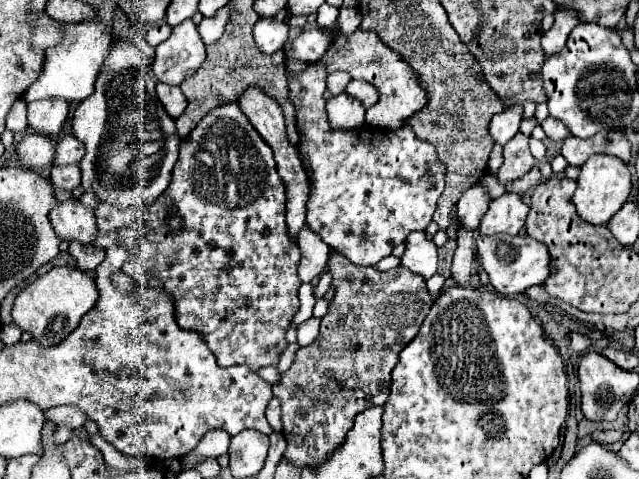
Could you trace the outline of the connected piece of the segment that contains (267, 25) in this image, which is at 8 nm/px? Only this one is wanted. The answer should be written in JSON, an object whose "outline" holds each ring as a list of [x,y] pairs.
{"outline":[[[258,18],[252,32],[254,32],[256,46],[264,54],[274,54],[282,50],[284,42],[288,40],[288,24],[280,20],[272,20],[272,18]]]}

